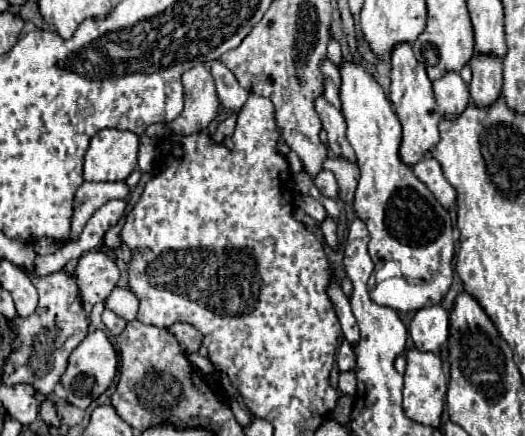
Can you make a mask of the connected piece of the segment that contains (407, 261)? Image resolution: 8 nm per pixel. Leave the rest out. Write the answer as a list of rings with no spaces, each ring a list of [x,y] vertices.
[[[345,58],[339,64],[339,74],[341,74],[339,96],[341,96],[341,110],[347,120],[347,138],[355,150],[357,166],[361,170],[353,208],[369,230],[371,236],[369,254],[375,263],[373,274],[368,281],[371,299],[376,304],[403,312],[417,311],[425,307],[425,304],[439,304],[453,280],[455,240],[451,234],[453,228],[451,216],[437,202],[431,190],[413,174],[413,168],[399,158],[401,122],[393,112],[391,102],[387,100],[375,76],[367,72],[359,62],[345,60]]]

